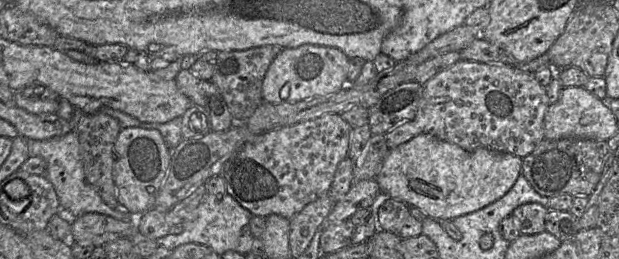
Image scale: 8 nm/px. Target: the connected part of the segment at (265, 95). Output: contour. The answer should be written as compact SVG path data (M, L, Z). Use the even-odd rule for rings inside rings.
M303 44L296 48L283 48L274 57L262 79L261 100L279 103L334 93L348 83L347 68L348 57L336 47Z

